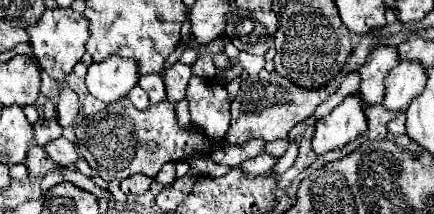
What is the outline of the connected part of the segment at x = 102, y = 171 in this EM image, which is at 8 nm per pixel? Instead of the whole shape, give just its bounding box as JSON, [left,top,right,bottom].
[76,97,216,181]

